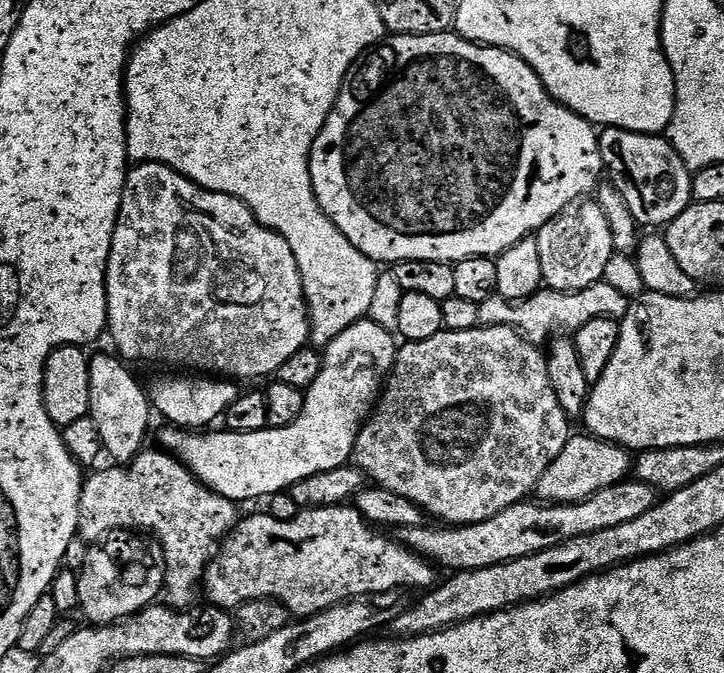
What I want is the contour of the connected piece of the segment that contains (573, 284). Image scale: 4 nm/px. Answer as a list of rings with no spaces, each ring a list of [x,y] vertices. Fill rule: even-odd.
[[[596,202],[579,205],[578,219],[573,222],[568,218],[556,217],[548,220],[536,234],[535,240],[540,258],[543,283],[551,290],[557,292],[571,292],[578,288],[588,288],[599,283],[603,274],[612,262],[615,249],[611,226]],[[564,224],[575,228],[582,234],[564,234]]]

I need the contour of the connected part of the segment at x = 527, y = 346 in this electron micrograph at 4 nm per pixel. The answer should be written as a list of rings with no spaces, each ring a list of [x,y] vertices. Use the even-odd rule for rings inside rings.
[[[488,324],[479,328],[457,328],[455,330],[441,330],[425,340],[413,340],[399,345],[396,360],[392,363],[392,370],[386,377],[382,388],[382,395],[375,405],[374,411],[364,421],[356,439],[354,453],[355,467],[364,473],[373,485],[390,490],[410,502],[414,502],[429,517],[437,516],[437,521],[448,526],[463,526],[486,522],[486,518],[494,518],[502,510],[521,503],[525,498],[533,495],[536,484],[542,474],[552,464],[554,457],[561,452],[570,439],[568,420],[560,409],[558,392],[552,388],[548,362],[545,353],[539,352],[537,345],[531,339],[525,338],[517,329],[509,324]]]

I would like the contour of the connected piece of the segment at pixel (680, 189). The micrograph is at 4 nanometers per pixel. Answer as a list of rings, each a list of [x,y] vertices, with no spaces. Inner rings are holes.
[[[604,128],[599,137],[607,179],[625,199],[637,225],[660,230],[663,224],[665,227],[678,220],[690,203],[690,172],[671,143],[660,134],[621,128]]]

